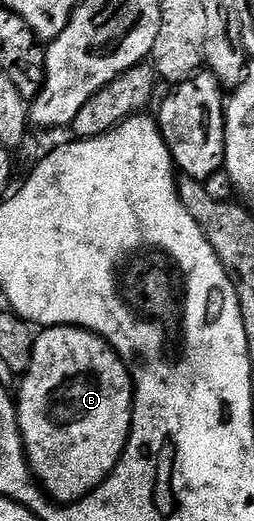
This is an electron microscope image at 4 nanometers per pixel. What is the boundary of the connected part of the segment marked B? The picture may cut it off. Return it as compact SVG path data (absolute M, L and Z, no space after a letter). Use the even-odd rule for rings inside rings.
M51 326L42 329L33 340L33 355L29 371L20 379L21 391L16 391L17 423L21 429L21 439L25 445L25 458L29 462L29 468L33 471L33 477L37 479L42 490L54 503L68 504L77 502L94 490L104 478L117 466L125 445L129 439L129 429L133 423L133 377L129 375L129 367L125 361L113 351L113 347L98 334L92 334L90 330L83 330L79 326Z

